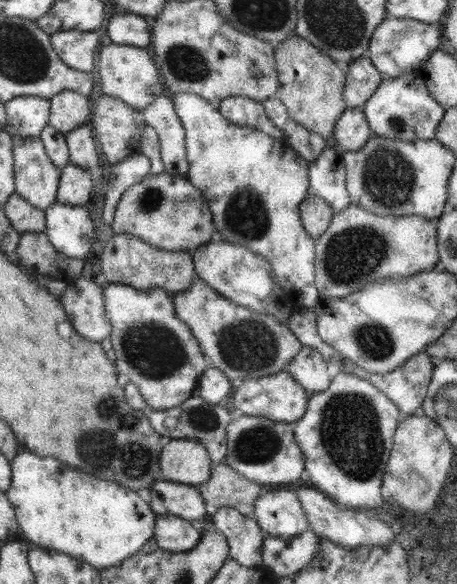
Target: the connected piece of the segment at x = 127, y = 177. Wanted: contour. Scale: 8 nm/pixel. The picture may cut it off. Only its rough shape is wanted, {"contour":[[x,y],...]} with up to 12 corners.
{"contour":[[141,152],[110,166],[102,222],[111,226],[127,188],[149,173]]}

